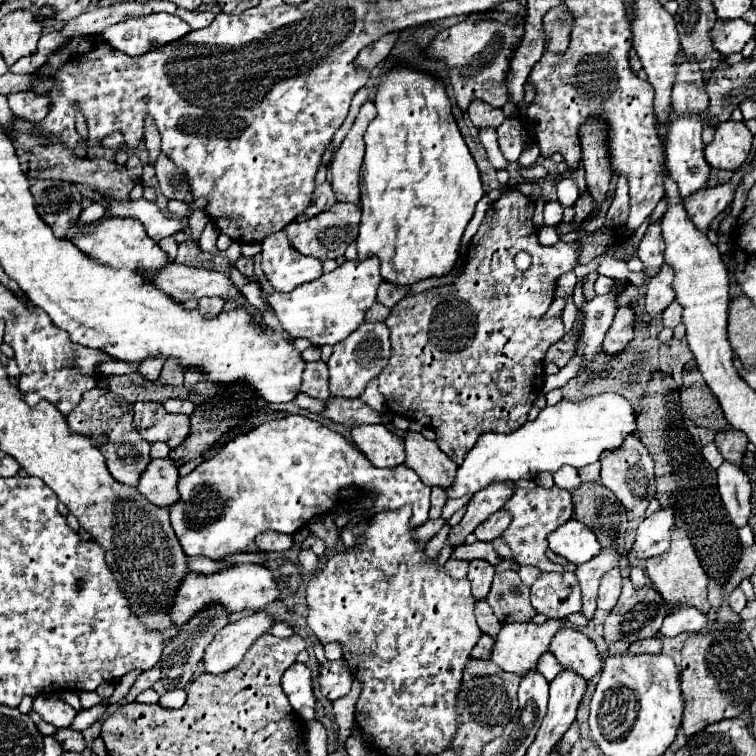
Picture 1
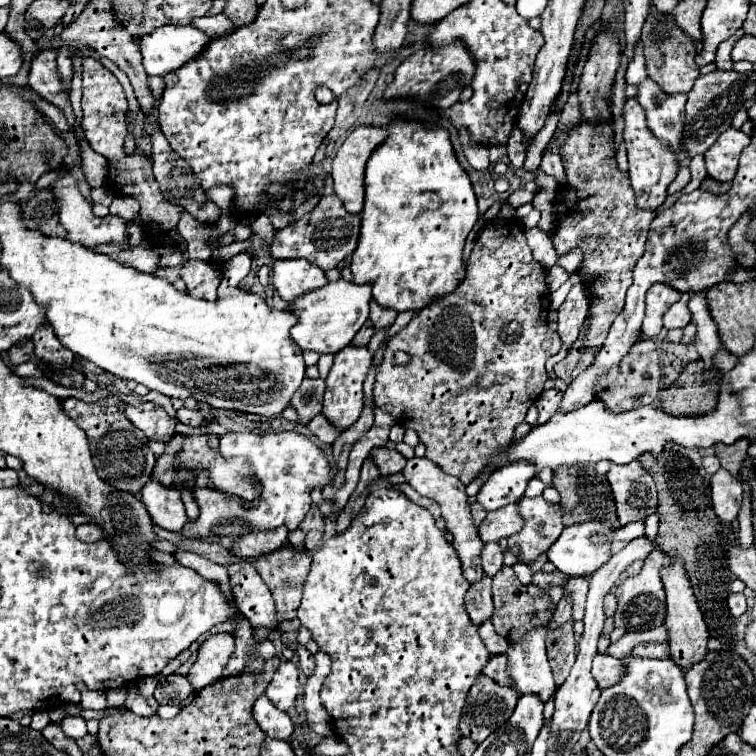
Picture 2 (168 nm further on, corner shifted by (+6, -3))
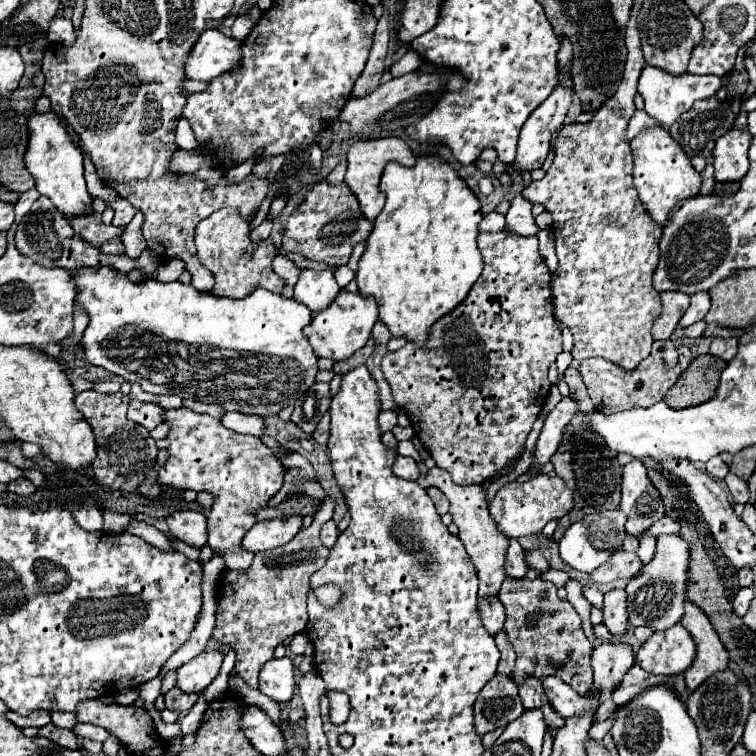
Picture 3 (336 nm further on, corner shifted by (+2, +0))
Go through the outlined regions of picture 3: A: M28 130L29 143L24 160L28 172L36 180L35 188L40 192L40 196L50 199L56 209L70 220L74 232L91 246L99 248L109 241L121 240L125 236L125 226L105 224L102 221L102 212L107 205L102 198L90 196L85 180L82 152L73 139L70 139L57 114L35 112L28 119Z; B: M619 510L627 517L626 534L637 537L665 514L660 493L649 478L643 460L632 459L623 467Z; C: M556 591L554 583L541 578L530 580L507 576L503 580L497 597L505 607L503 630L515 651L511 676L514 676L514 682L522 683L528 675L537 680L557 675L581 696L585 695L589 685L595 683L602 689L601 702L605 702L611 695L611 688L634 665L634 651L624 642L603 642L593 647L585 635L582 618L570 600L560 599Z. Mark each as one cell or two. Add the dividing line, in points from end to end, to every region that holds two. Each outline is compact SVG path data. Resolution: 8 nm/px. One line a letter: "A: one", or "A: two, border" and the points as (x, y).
A: two, border (93, 198), (91, 216), (67, 216)
B: one
C: two, border (593, 647), (590, 653), (590, 667), (594, 682)

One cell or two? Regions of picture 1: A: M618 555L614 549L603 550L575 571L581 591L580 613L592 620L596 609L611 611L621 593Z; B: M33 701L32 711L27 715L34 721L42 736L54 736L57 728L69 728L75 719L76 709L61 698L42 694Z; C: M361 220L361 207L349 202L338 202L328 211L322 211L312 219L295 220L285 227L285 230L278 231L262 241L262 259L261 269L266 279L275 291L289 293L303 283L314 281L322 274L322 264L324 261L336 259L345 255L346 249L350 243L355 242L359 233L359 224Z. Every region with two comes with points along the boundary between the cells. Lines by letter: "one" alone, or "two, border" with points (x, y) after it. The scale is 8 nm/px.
A: two, border (617, 567), (614, 566), (608, 569), (599, 579), (596, 595), (597, 608)
B: two, border (33, 707), (33, 710), (41, 718), (57, 727)
C: two, border (285, 230), (288, 242), (296, 250), (302, 254), (315, 256), (322, 262)

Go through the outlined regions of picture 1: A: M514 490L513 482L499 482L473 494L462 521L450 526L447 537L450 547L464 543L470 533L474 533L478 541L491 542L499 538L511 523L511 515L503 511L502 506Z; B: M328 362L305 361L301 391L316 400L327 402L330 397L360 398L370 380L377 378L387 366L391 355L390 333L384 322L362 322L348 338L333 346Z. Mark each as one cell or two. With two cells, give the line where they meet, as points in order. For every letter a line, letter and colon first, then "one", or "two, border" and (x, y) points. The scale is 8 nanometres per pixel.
A: two, border (501, 509), (499, 508), (490, 514), (473, 532)
B: two, border (327, 363), (328, 390), (331, 396)

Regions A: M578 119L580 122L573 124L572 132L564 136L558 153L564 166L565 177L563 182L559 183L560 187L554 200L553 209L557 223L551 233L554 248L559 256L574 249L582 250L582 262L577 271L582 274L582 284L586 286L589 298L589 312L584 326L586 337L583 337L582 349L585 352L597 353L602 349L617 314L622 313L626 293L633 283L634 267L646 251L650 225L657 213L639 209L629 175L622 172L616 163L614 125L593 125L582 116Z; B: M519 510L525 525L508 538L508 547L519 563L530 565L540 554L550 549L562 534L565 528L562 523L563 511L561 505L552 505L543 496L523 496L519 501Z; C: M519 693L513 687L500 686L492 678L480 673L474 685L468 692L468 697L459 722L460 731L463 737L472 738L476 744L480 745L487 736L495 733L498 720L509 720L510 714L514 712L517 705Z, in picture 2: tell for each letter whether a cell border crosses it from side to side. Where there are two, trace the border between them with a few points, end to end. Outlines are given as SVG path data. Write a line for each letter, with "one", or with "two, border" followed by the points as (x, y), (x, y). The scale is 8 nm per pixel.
A: one
B: one
C: one

